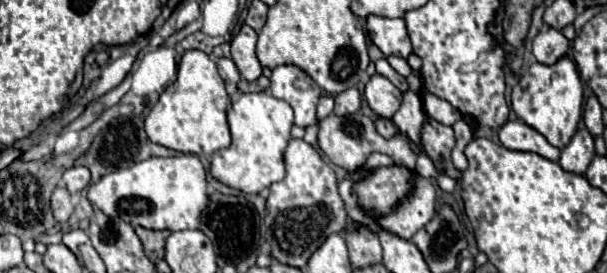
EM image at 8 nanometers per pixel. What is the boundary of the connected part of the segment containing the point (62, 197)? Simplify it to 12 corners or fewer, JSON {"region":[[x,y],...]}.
{"region":[[57,186],[51,196],[51,212],[65,224],[73,212],[69,192]]}

